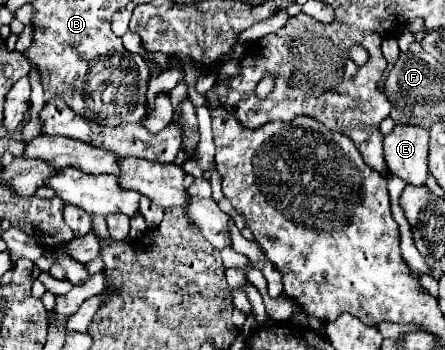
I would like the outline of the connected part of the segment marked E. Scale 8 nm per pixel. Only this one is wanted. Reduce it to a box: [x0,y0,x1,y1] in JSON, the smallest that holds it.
[385,124,429,184]

